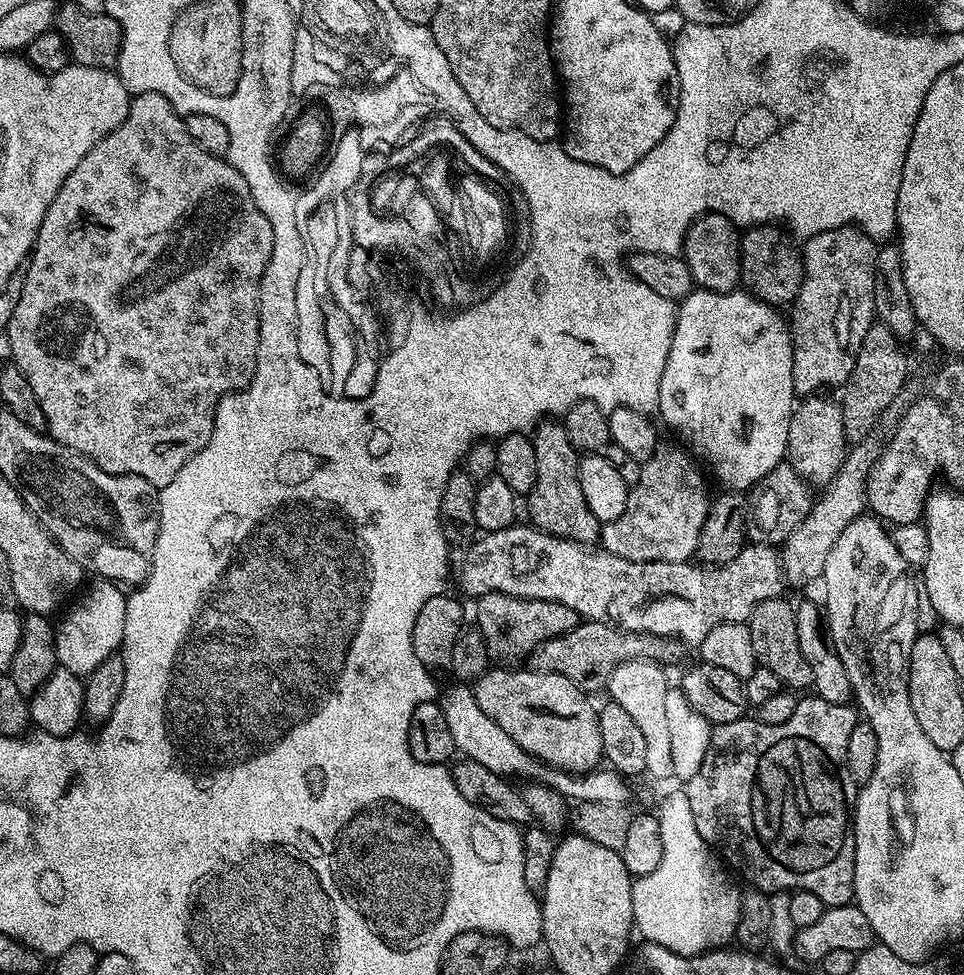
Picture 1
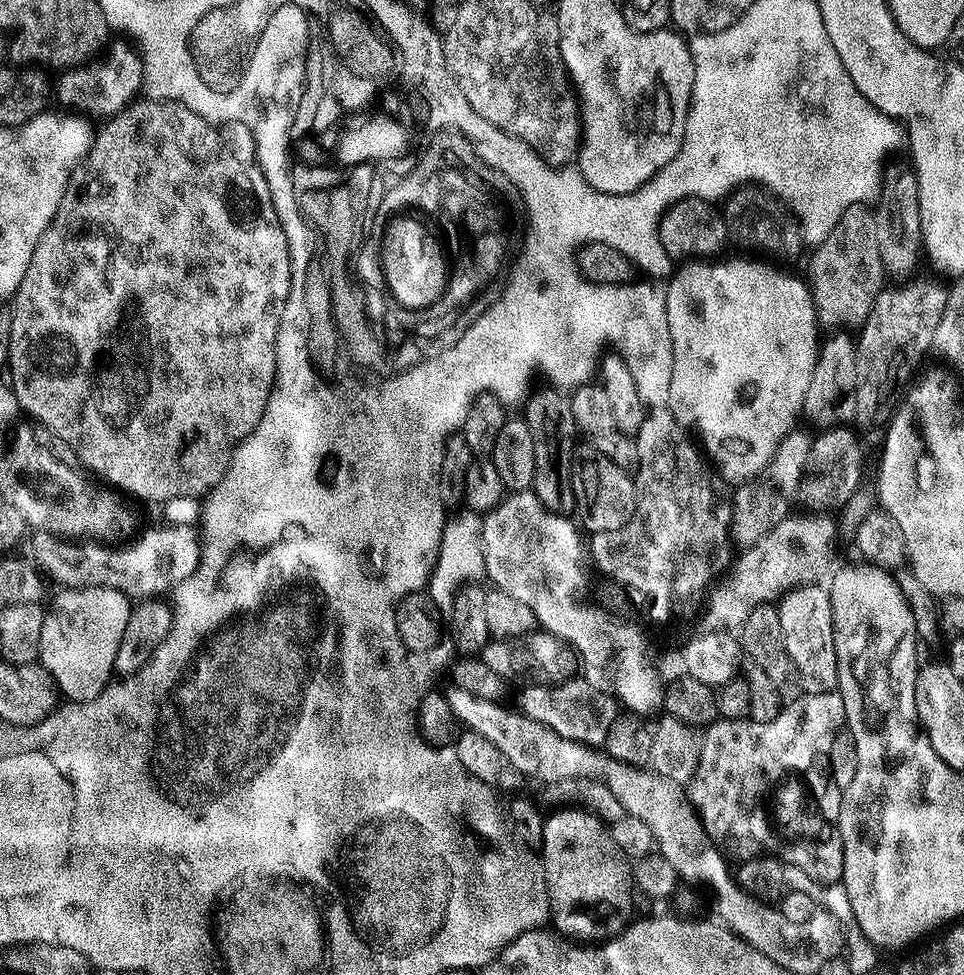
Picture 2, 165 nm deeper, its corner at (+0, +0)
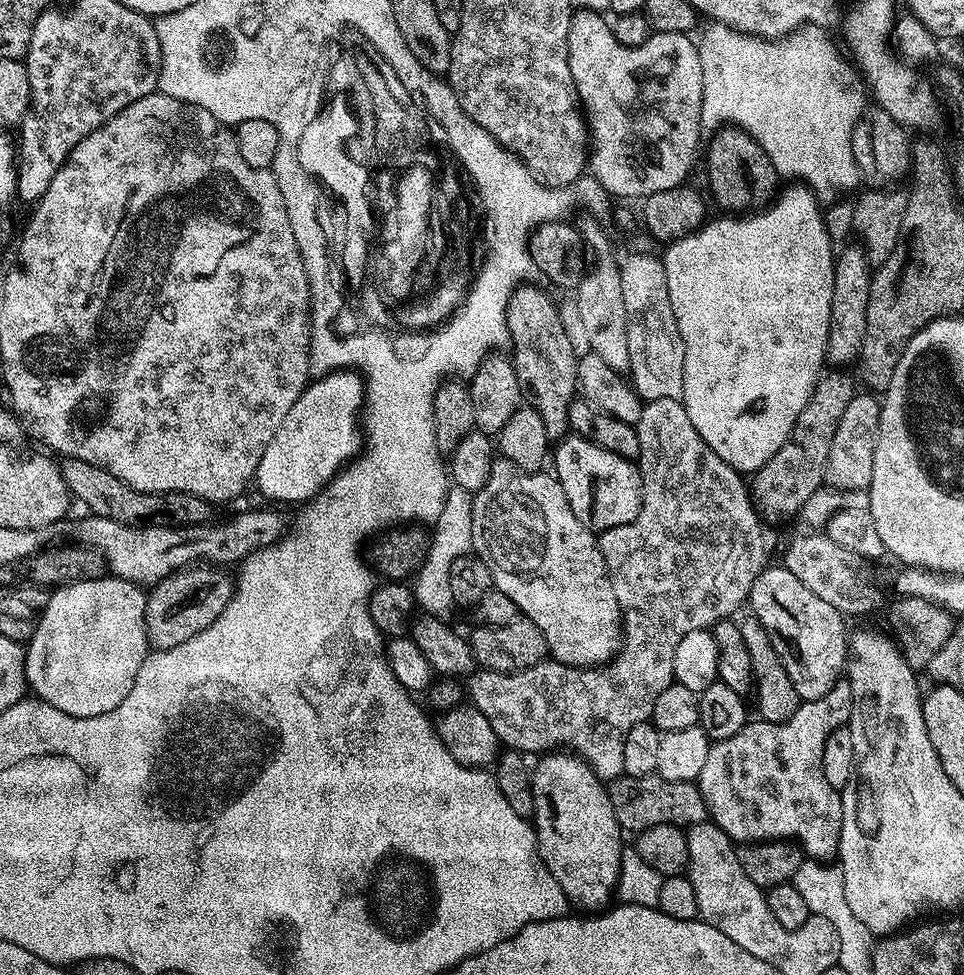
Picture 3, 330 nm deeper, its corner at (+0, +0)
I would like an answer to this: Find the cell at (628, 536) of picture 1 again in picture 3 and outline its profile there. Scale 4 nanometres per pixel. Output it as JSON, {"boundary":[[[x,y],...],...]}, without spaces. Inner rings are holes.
{"boundary":[[[670,398],[647,401],[644,404],[642,414],[636,419],[635,425],[638,434],[638,446],[640,447],[638,467],[640,469],[640,481],[642,482],[640,513],[638,518],[634,518],[634,522],[626,522],[622,526],[608,528],[605,532],[599,533],[598,536],[600,553],[606,562],[608,577],[614,586],[614,598],[618,598],[618,606],[622,617],[622,643],[615,657],[603,666],[569,666],[560,663],[555,658],[548,658],[529,668],[521,668],[507,674],[480,670],[480,673],[477,671],[467,681],[469,684],[466,684],[467,695],[468,692],[472,695],[471,707],[477,708],[482,714],[486,714],[486,722],[490,722],[490,726],[494,726],[494,734],[501,745],[521,754],[529,754],[528,752],[544,754],[557,746],[567,746],[569,749],[575,750],[592,767],[596,777],[605,782],[611,782],[624,775],[622,746],[626,742],[626,734],[635,724],[643,724],[651,717],[658,694],[662,694],[662,690],[666,690],[666,686],[674,683],[672,675],[674,650],[678,650],[678,642],[682,642],[682,638],[688,632],[693,632],[699,628],[707,629],[709,627],[708,623],[712,620],[712,616],[708,612],[714,611],[715,608],[731,606],[731,594],[720,591],[723,590],[724,583],[728,580],[728,563],[732,560],[732,547],[736,544],[738,551],[745,552],[746,555],[753,556],[756,560],[760,560],[764,556],[764,528],[760,525],[762,518],[753,505],[750,488],[745,477],[726,462],[722,462],[722,458],[718,458],[718,454],[714,454],[714,450],[710,450],[710,446],[706,446],[706,442],[698,434],[698,430],[694,430],[694,422],[690,422],[690,414],[686,414],[683,403],[680,400],[671,400]]]}

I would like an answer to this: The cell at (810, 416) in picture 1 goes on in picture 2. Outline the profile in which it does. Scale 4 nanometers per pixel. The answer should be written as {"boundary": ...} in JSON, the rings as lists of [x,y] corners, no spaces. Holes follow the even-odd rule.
{"boundary":[[[834,334],[831,336],[834,337],[826,341],[825,344],[823,341],[823,343],[819,345],[818,351],[816,353],[816,361],[814,362],[814,370],[810,374],[810,386],[806,386],[806,398],[804,399],[804,406],[802,409],[803,419],[806,418],[810,423],[817,424],[817,426],[820,427],[820,430],[831,430],[841,426],[848,426],[851,425],[856,418],[856,346],[851,339],[848,341],[847,338],[844,337],[847,335]]]}

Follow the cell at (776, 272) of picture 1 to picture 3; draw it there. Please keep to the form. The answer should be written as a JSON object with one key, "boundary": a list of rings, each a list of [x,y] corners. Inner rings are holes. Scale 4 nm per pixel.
{"boundary":[[[724,126],[719,129],[715,133],[716,136],[713,138],[712,141],[707,141],[706,144],[706,152],[708,148],[708,188],[712,191],[712,196],[714,199],[717,200],[718,203],[724,207],[723,211],[728,214],[744,214],[747,213],[749,210],[760,210],[763,209],[765,206],[771,205],[774,197],[777,195],[778,187],[776,188],[776,180],[778,181],[778,173],[776,168],[770,162],[770,158],[768,157],[768,153],[765,152],[764,147],[757,140],[751,136],[750,133],[742,131],[742,129],[735,127],[735,126]]]}

